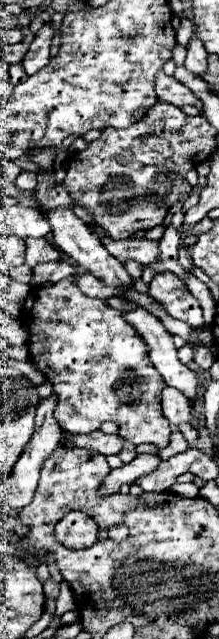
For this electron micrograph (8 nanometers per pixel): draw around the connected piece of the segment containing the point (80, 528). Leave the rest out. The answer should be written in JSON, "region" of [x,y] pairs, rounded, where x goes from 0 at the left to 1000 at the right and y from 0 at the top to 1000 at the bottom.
{"region":[[[315,801],[269,820],[260,820],[260,836],[269,845],[306,858],[406,858],[443,848],[443,820],[370,804],[370,801]]]}

